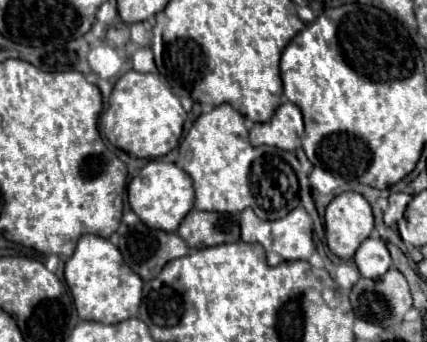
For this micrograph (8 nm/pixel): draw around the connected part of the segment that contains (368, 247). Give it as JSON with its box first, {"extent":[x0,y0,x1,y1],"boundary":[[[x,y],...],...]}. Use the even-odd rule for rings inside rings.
{"extent":[354,237,390,279],"boundary":[[[368,237],[358,247],[354,261],[362,277],[368,277],[368,279],[382,277],[390,269],[390,253],[386,249],[386,243],[380,237]]]}

